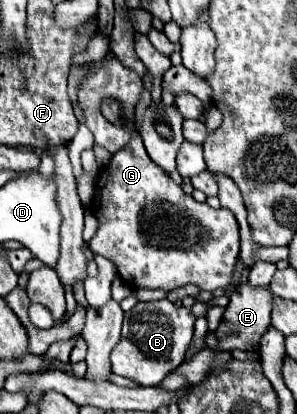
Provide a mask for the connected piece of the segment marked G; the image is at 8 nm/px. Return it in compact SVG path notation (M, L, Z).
M135 127L129 143L101 169L97 201L99 229L89 247L109 259L129 287L173 291L193 283L203 291L215 291L231 285L239 257L235 215L229 209L213 209L185 195L181 185L151 161Z

